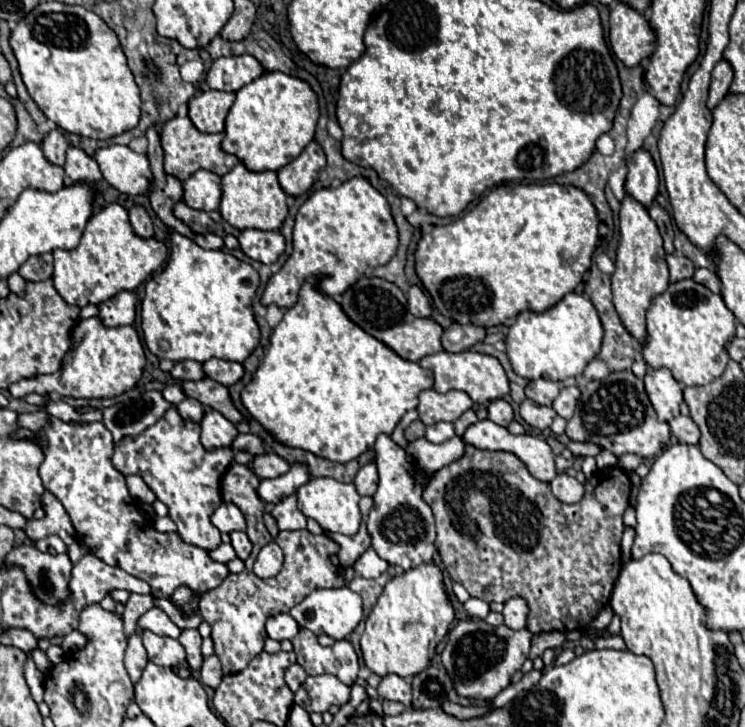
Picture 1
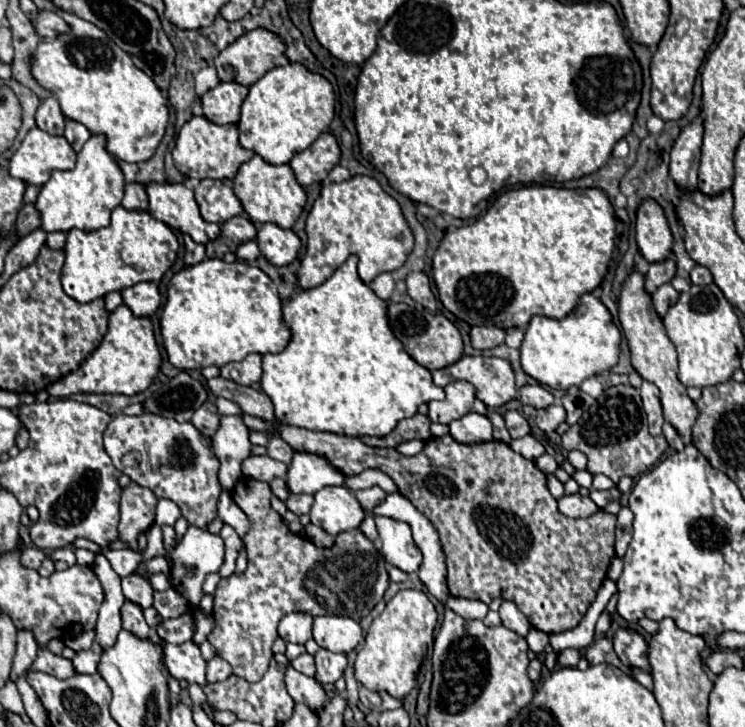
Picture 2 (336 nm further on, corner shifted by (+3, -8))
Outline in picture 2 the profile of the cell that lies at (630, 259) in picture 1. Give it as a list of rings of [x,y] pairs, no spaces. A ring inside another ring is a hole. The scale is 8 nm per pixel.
[[[632,271],[622,287],[620,293],[620,323],[624,329],[624,335],[628,339],[628,347],[632,353],[632,367],[642,375],[642,379],[652,381],[660,389],[660,401],[662,401],[662,413],[666,423],[670,423],[680,437],[684,437],[686,443],[692,443],[692,427],[698,419],[698,407],[688,397],[686,387],[678,381],[678,359],[676,359],[676,347],[666,335],[666,329],[658,317],[658,313],[652,307],[650,295],[644,291],[644,277],[638,271]]]

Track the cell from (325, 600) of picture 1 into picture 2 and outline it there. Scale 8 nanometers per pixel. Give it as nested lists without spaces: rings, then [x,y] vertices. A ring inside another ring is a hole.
[[[314,617],[314,639],[334,653],[350,653],[362,641],[362,627],[350,617]]]

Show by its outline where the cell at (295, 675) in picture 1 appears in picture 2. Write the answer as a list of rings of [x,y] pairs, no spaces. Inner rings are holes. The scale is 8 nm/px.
[[[302,653],[300,657],[296,657],[292,663],[290,663],[296,671],[308,675],[308,677],[314,677],[314,657],[310,653]]]

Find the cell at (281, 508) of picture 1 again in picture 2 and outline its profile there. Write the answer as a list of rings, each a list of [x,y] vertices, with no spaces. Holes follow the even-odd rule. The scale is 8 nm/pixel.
[[[292,493],[292,495],[286,499],[288,509],[290,509],[292,513],[296,513],[296,515],[308,513],[310,507],[312,507],[312,503],[314,503],[314,497],[312,497],[312,495],[294,495],[294,493]]]

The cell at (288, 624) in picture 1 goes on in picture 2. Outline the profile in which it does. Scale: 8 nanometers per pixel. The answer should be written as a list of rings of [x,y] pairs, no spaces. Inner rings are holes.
[[[288,613],[282,617],[278,635],[288,643],[306,643],[312,639],[312,615],[308,613]]]

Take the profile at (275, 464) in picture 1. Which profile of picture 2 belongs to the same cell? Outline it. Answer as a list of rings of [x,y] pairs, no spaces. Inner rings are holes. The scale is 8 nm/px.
[[[250,455],[244,463],[242,463],[242,475],[244,477],[252,477],[258,481],[272,481],[274,477],[284,477],[288,473],[288,465],[264,455]]]

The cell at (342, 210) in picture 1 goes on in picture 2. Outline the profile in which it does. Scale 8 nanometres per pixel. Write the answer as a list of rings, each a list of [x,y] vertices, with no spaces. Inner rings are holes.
[[[354,175],[342,183],[324,183],[320,197],[306,219],[308,249],[298,269],[298,283],[302,289],[312,289],[324,283],[348,255],[358,255],[358,273],[364,283],[376,275],[396,271],[408,259],[414,247],[414,235],[402,215],[400,205],[380,187],[374,177]]]

